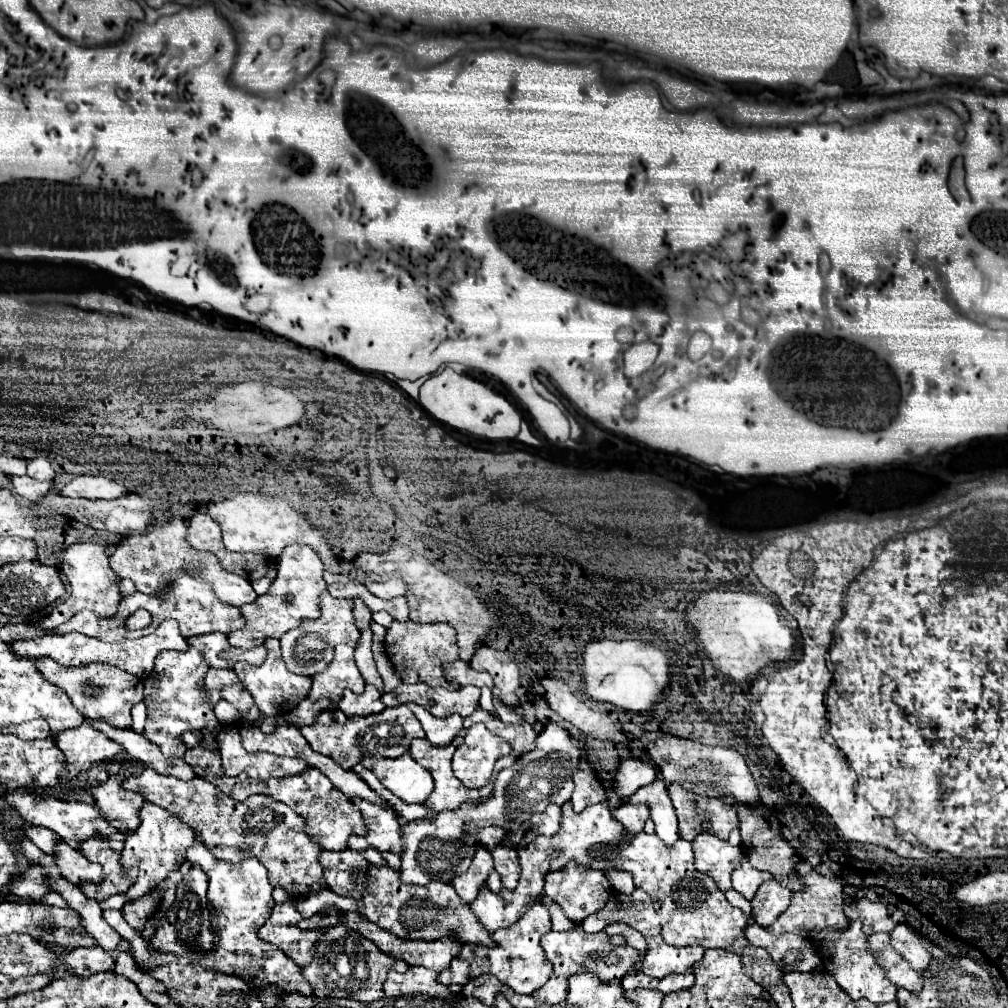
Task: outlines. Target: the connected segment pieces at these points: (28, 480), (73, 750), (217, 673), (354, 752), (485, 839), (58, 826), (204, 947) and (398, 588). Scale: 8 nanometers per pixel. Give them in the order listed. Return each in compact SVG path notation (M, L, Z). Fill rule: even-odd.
M26 475L24 477L10 477L10 479L12 479L12 485L14 485L16 493L20 497L32 501L32 503L42 501L46 497L46 493L50 491L50 487L52 487L50 481L40 483L40 481L34 481L32 477L26 477Z
M90 721L82 723L76 729L68 729L56 737L56 745L66 755L68 767L60 777L60 783L66 787L80 771L88 771L92 763L124 753L122 745L110 741L104 733L98 733Z
M208 669L206 673L206 693L212 703L218 703L222 699L222 687L238 683L238 677L234 671L224 669Z
M406 705L388 707L378 715L354 717L354 719L346 719L340 711L326 711L326 713L318 715L314 725L304 727L302 735L314 751L334 759L344 769L352 769L366 755L376 757L376 759L404 755L410 749L412 739L416 739L416 737L426 739L420 721L416 719L416 715Z
M466 823L466 833L478 835L478 845L491 852L500 843L504 829L498 825L488 825L488 827L478 829L476 823Z
M14 791L14 793L6 793L8 803L18 811L18 815L30 823L30 825L40 825L46 829L56 831L62 841L66 841L70 847L78 849L78 845L82 845L82 841L90 839L90 837L110 837L116 835L118 831L98 813L96 807L86 805L86 803L66 803L66 801L58 801L54 797L40 797L36 793L28 793L28 791Z
M200 867L186 869L186 877L182 885L178 885L176 901L166 917L166 923L158 927L158 931L152 937L154 949L166 955L184 957L192 961L200 961L206 951L212 951L214 947L214 935L210 929L210 913L208 913L208 901L206 901L206 889L208 889L208 877Z
M400 579L376 583L376 591L374 591L374 595L382 597L382 599L392 599L392 597L398 597L398 595L404 595L404 593L406 593L406 583L400 581Z

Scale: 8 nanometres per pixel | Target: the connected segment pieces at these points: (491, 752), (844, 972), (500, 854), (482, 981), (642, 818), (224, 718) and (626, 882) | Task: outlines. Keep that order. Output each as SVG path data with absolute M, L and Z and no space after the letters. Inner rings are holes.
M474 725L456 749L452 769L466 787L480 789L490 781L494 761L510 753L512 747L502 737L492 735L484 725Z
M850 921L848 931L826 928L817 935L818 951L823 952L828 949L828 957L822 957L822 963L828 973L836 979L836 983L852 997L860 999L866 997L872 1003L888 1003L896 1001L896 987L888 981L884 969L878 965L876 957L868 949L868 937L862 933L860 921ZM844 933L844 935L842 935ZM842 936L842 939L840 939Z
M498 845L492 851L492 857L494 857L494 869L502 877L502 885L506 889L514 889L514 885L518 885L518 875L516 875L518 873L518 855L514 853L514 849Z
M484 973L484 975L472 979L470 983L464 985L462 995L478 997L482 1003L490 1005L494 1001L494 995L496 995L496 977L490 973Z
M622 803L618 809L612 811L612 815L624 825L626 835L636 835L644 829L644 823L648 819L648 805L632 805L632 803Z
M220 701L220 703L214 707L214 713L216 713L216 717L218 717L218 721L220 721L222 725L234 725L234 723L238 723L238 719L240 719L238 709L234 709L234 705L230 705L228 701Z
M608 871L608 881L612 881L612 887L624 895L630 895L636 887L632 881L632 875L624 873L624 871Z

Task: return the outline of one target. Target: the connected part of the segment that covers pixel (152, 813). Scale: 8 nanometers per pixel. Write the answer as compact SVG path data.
M144 801L142 809L140 809L140 827L128 835L128 839L124 841L124 849L122 849L122 857L120 857L120 865L122 871L128 873L132 867L138 869L136 879L130 883L130 889L126 893L128 901L136 901L140 899L144 893L148 893L152 887L156 887L172 869L178 869L184 861L186 861L186 849L192 845L194 841L194 833L184 825L184 821L180 817L174 817L174 813Z

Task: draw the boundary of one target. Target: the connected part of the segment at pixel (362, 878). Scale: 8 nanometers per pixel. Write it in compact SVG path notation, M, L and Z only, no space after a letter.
M346 849L342 853L322 851L318 861L324 865L324 879L336 895L362 899L362 893L368 887L368 861Z

